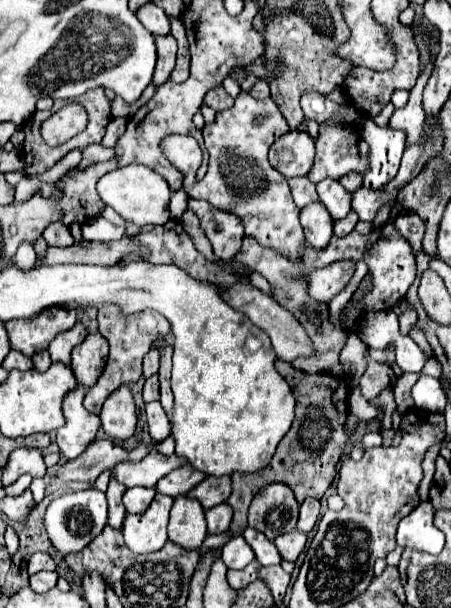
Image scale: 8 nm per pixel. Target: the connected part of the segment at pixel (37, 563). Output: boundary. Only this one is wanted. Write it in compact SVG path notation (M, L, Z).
M33 553L27 563L29 575L35 575L39 571L53 571L53 569L55 569L55 561L51 559L49 553Z

